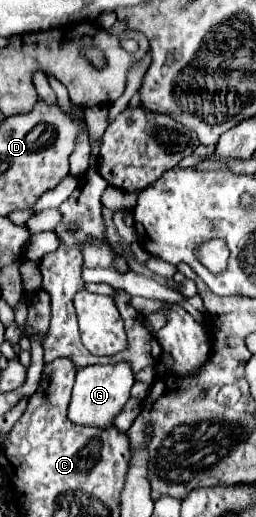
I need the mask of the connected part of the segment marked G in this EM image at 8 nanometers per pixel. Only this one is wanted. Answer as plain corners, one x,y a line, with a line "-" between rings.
126,362
80,368
74,390
72,390
70,410
68,410
70,420
74,424
82,424
82,426
100,426
100,428
112,426
116,414
122,410
122,406
130,398
132,384
134,384
134,374
132,374
130,364
126,364

